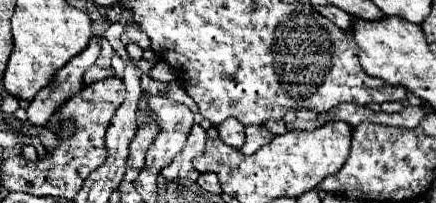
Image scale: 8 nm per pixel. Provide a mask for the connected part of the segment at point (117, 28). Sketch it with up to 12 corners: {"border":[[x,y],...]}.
{"border":[[112,24],[103,34],[120,55],[125,65],[130,63],[121,42],[124,25]]}

